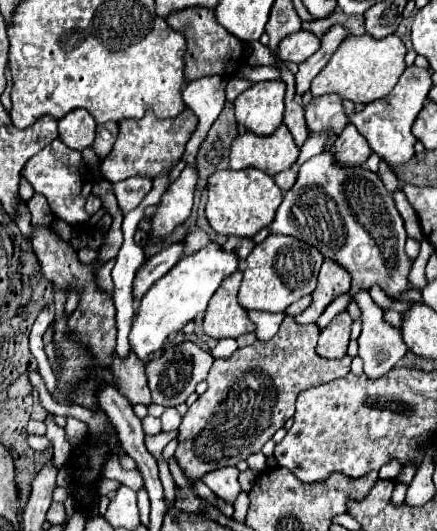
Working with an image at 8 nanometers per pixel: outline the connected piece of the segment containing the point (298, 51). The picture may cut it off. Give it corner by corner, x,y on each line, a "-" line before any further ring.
298,31
294,35
288,35
278,49
278,55
282,61
294,61
294,63
302,63
306,61
310,55
314,55
320,47
320,39
310,33
310,31

